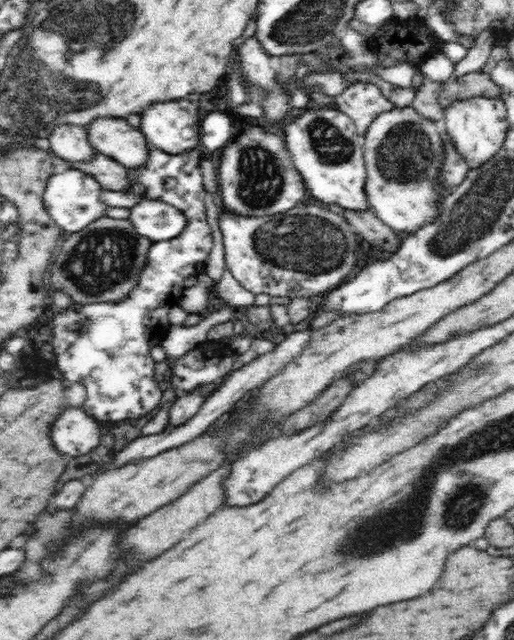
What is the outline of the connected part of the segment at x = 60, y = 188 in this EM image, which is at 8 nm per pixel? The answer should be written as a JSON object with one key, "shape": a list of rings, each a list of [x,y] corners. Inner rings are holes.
{"shape":[[[74,167],[57,170],[50,176],[43,195],[46,211],[54,222],[64,230],[66,234],[78,232],[86,228],[93,220],[104,217],[108,210],[106,203],[100,200],[102,185],[94,179],[94,176]]]}

